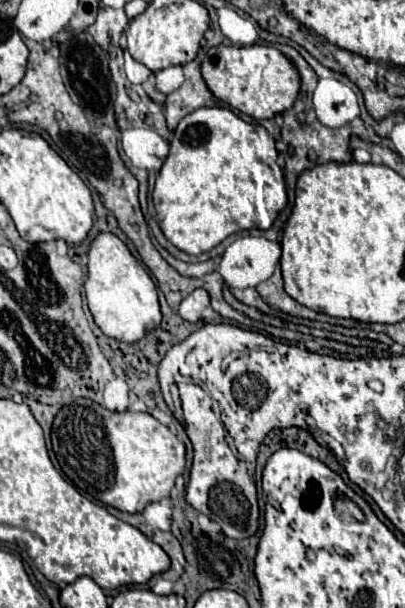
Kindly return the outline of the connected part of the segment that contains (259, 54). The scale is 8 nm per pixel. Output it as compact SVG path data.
M266 45L212 47L202 61L202 75L218 101L258 121L290 109L300 91L300 77L292 63L278 49Z

